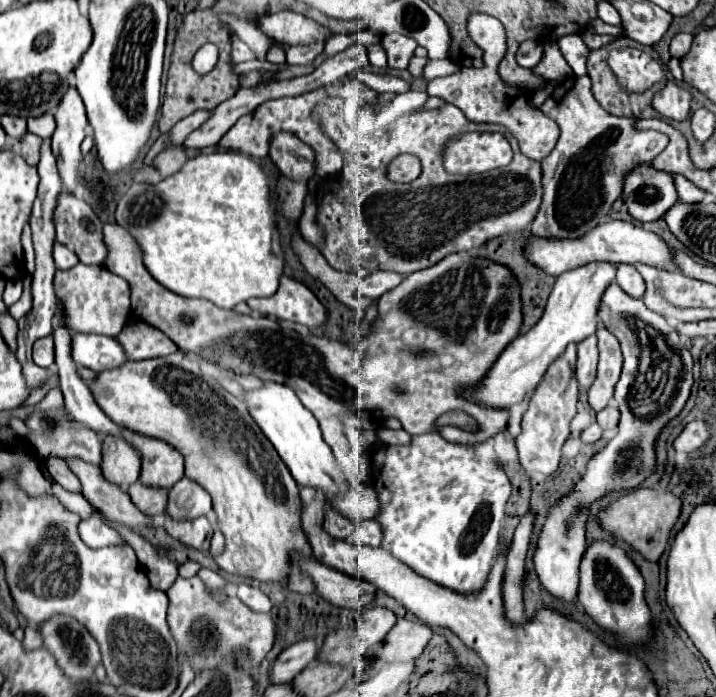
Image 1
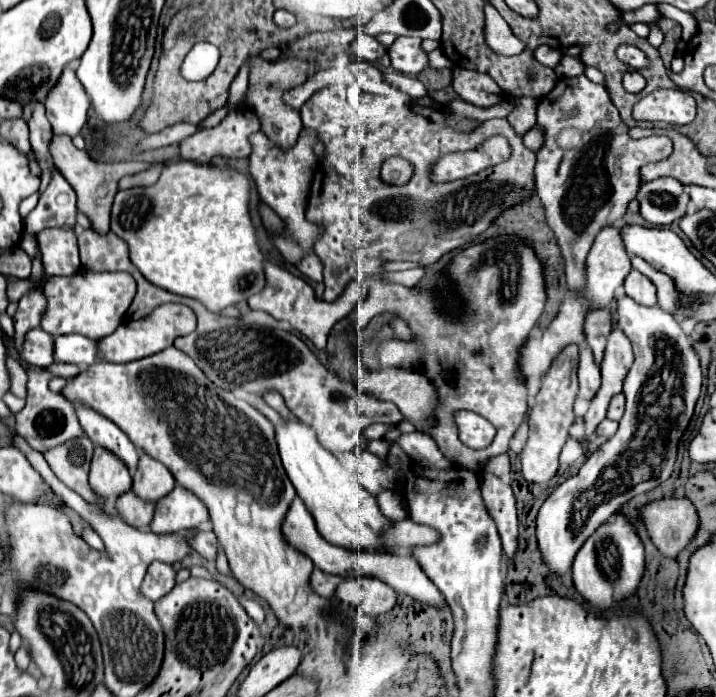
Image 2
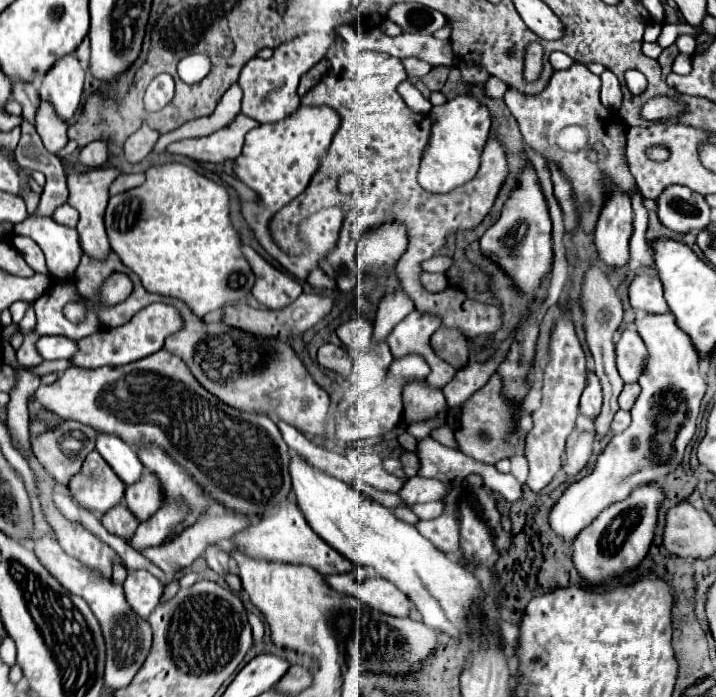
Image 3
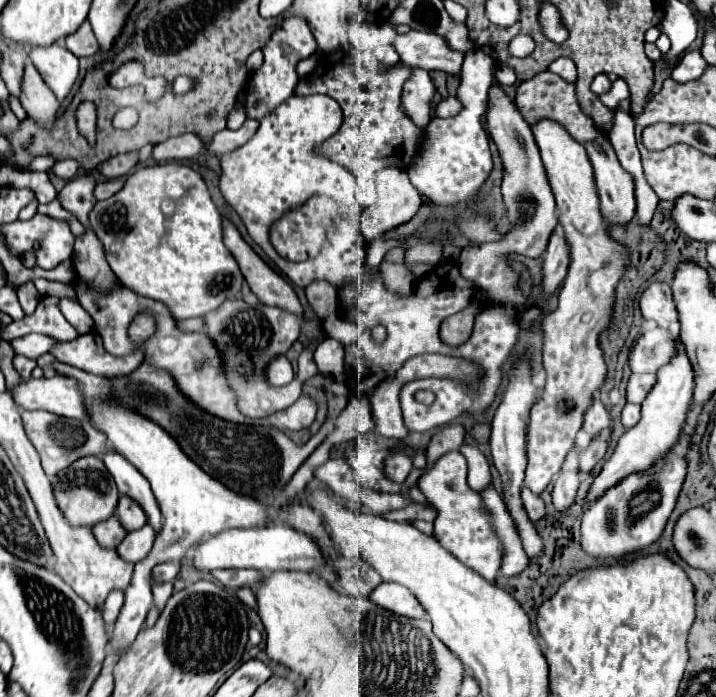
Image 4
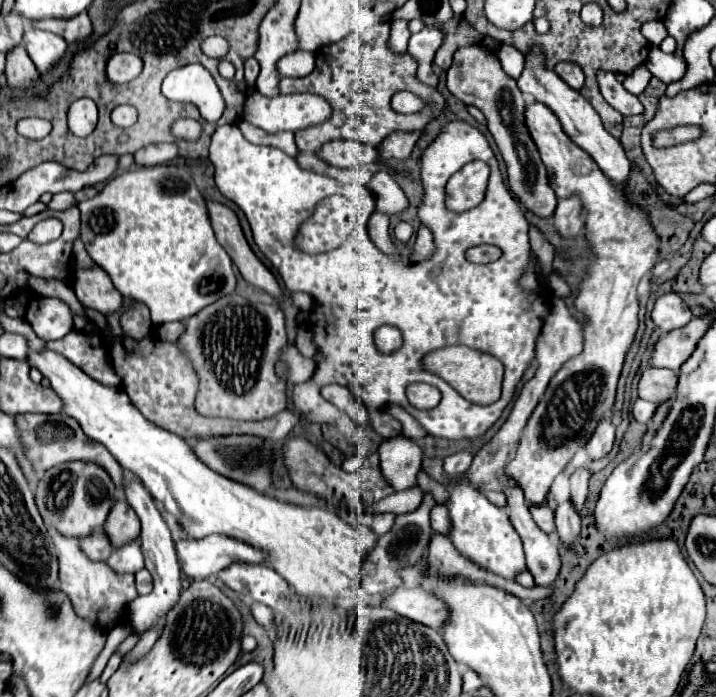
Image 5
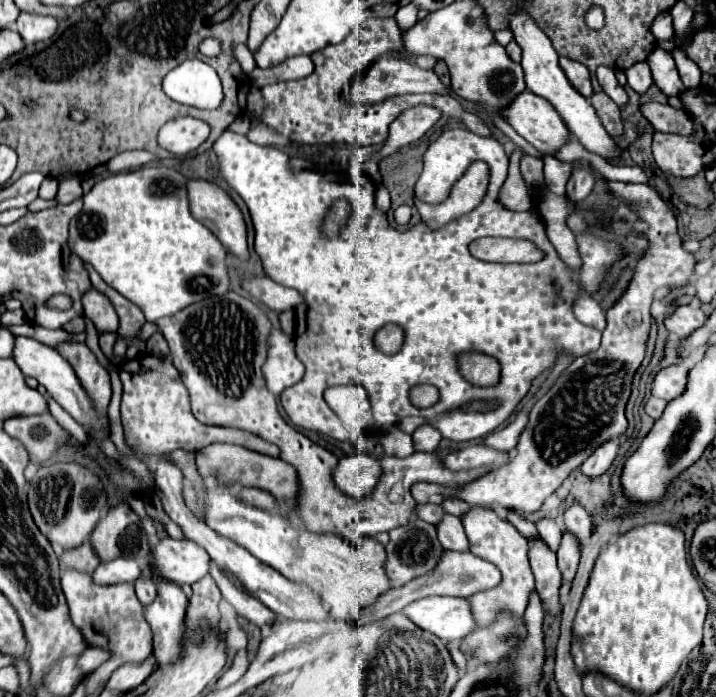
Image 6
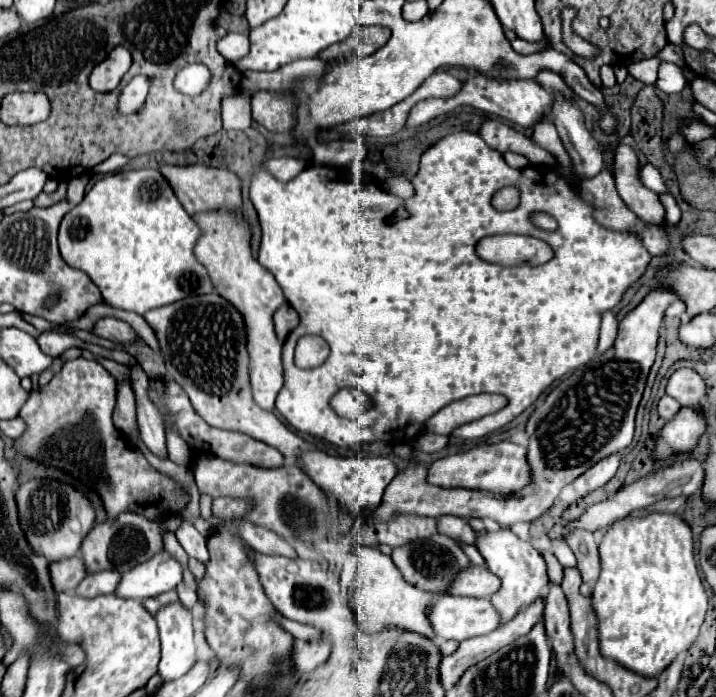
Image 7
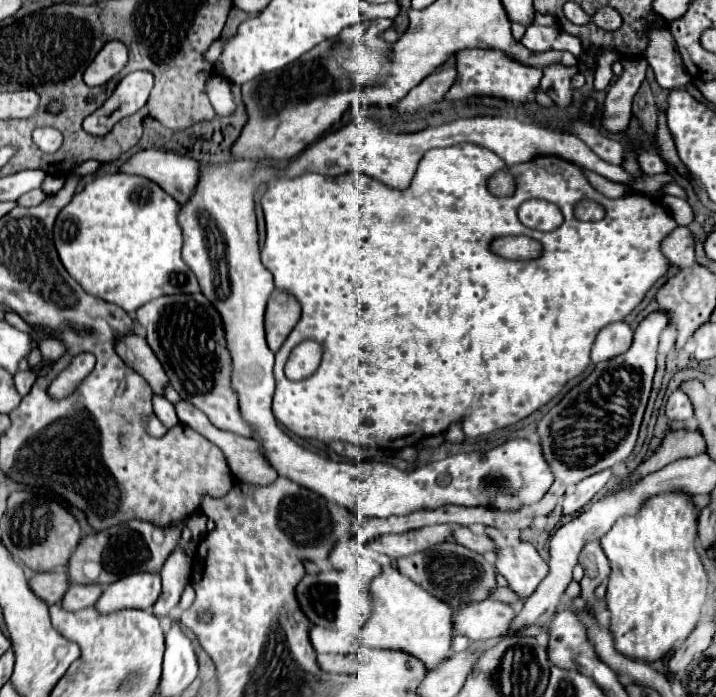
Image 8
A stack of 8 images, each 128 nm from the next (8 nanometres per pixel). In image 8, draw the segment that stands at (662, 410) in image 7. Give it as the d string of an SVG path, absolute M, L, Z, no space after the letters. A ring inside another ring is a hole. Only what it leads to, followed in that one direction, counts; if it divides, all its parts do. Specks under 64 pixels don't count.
M676 390L668 402L666 402L666 416L670 420L690 420L694 416L694 408L692 408L692 402L688 398L688 394Z

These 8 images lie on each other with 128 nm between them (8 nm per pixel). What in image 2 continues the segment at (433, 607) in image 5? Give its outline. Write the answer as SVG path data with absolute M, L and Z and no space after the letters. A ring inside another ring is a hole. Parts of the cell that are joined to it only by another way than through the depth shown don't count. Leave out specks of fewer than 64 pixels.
M350 578L336 590L336 598L366 614L386 614L396 606L396 592L378 578Z

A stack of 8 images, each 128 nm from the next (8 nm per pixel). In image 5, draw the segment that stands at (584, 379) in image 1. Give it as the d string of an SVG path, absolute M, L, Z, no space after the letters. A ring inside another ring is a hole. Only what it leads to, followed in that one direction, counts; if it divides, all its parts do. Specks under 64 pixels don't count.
M602 420L592 434L592 440L586 444L586 452L590 460L602 460L604 456L610 454L616 438L616 428L610 420Z

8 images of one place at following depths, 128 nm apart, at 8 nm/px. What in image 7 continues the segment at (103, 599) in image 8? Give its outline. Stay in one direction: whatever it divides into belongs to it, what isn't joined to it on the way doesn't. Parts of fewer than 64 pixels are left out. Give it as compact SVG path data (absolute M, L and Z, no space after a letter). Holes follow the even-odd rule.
M164 550L160 552L160 556L154 556L152 560L126 572L114 594L118 598L132 598L144 602L146 598L154 598L162 592L174 590L180 580L182 566Z

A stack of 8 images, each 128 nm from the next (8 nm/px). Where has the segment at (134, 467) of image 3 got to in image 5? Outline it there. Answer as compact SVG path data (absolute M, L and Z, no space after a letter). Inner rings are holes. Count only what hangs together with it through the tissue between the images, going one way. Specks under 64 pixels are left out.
M124 480L124 494L128 504L134 508L134 512L138 514L140 522L142 522L142 534L140 534L140 544L142 544L142 554L144 554L144 564L146 570L152 574L152 582L154 582L154 590L148 596L138 596L132 604L130 604L130 622L134 626L136 632L146 632L150 628L160 628L164 624L166 614L176 606L178 598L180 598L180 564L176 560L176 550L174 550L174 540L170 534L170 528L166 526L160 510L156 508L156 502L152 500L152 496L148 494L148 490L138 484L138 482L128 482Z

